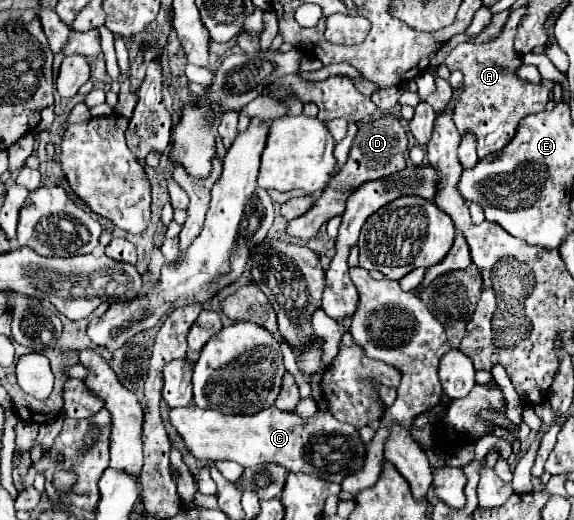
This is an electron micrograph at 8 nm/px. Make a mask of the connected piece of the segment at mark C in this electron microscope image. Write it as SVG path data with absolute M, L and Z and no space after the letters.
M187 405L181 409L171 409L171 423L177 429L177 433L183 437L191 455L199 461L235 461L243 469L265 465L265 463L277 463L291 473L321 475L321 479L329 479L333 483L343 483L345 475L353 475L355 471L359 471L363 467L365 453L367 453L367 447L353 425L341 423L333 419L329 411L321 411L321 409L313 417L303 419L295 413L281 411L277 407L269 407L255 415L221 415L219 411L213 411L213 409L205 411L195 405Z

